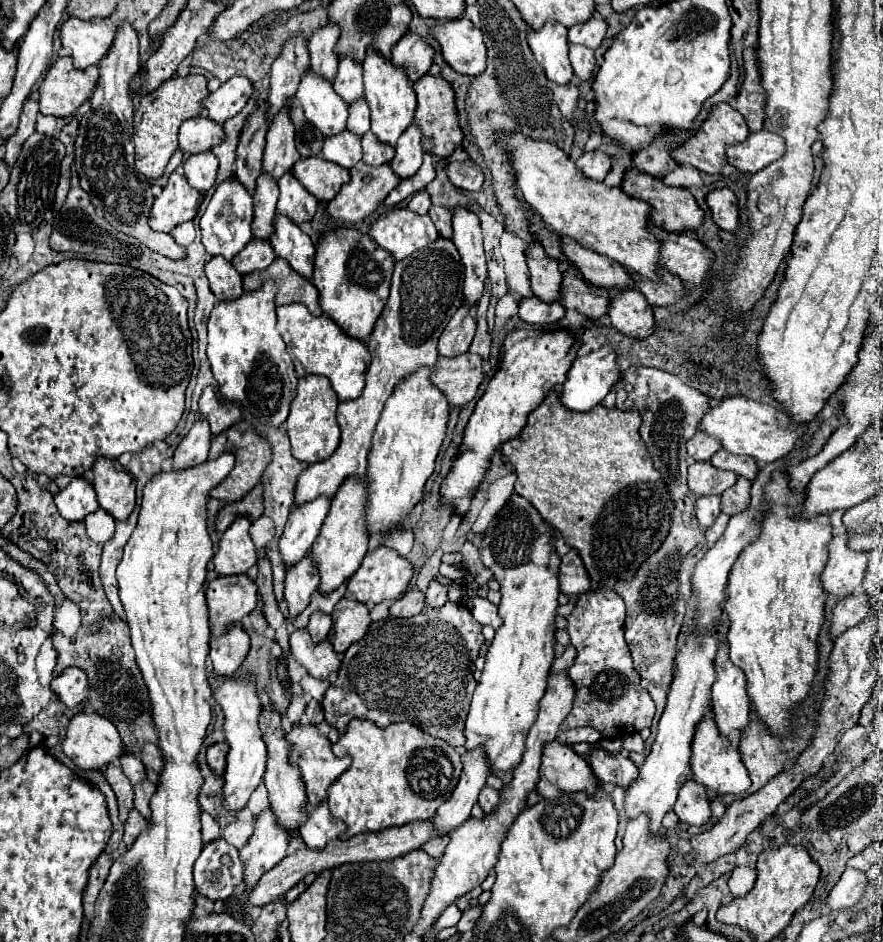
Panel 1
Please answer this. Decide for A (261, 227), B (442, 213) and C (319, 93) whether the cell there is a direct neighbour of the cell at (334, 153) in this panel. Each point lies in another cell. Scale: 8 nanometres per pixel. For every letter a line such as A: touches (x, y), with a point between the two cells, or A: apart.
A: apart
B: apart
C: touches (336, 134)

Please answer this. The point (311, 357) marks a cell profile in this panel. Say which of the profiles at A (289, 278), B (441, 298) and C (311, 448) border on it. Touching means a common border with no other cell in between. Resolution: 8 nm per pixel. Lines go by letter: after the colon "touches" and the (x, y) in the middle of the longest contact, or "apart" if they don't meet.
A: touches (304, 305)
B: touches (364, 375)
C: touches (328, 381)

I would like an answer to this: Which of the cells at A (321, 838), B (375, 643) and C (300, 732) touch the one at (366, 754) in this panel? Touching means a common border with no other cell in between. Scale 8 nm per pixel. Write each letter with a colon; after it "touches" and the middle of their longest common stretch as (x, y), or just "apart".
A: touches (336, 819)
B: touches (402, 722)
C: touches (342, 772)

